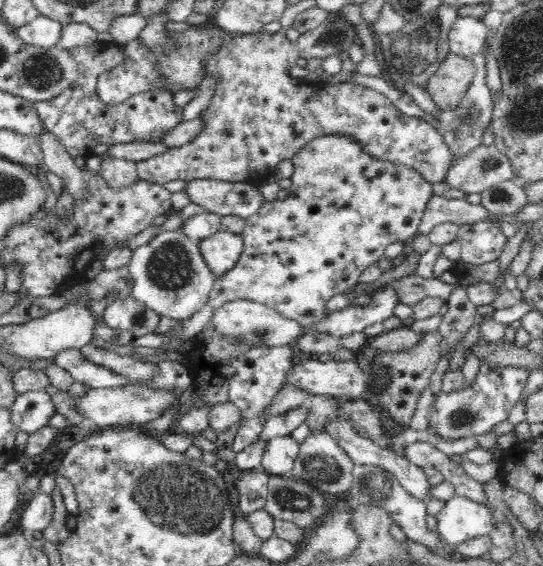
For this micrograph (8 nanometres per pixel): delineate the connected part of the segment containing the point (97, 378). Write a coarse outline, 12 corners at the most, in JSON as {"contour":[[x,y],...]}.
{"contour":[[60,351],[52,360],[91,389],[116,387],[124,376],[82,355]]}

